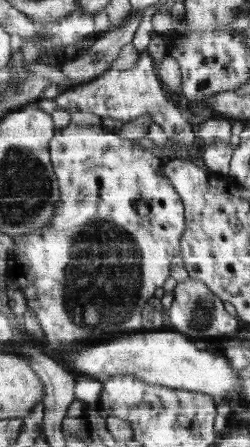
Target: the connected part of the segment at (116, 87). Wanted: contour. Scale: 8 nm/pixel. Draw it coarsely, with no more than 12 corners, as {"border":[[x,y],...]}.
{"border":[[147,50],[54,100],[124,123],[144,113],[185,154],[203,147]]}

